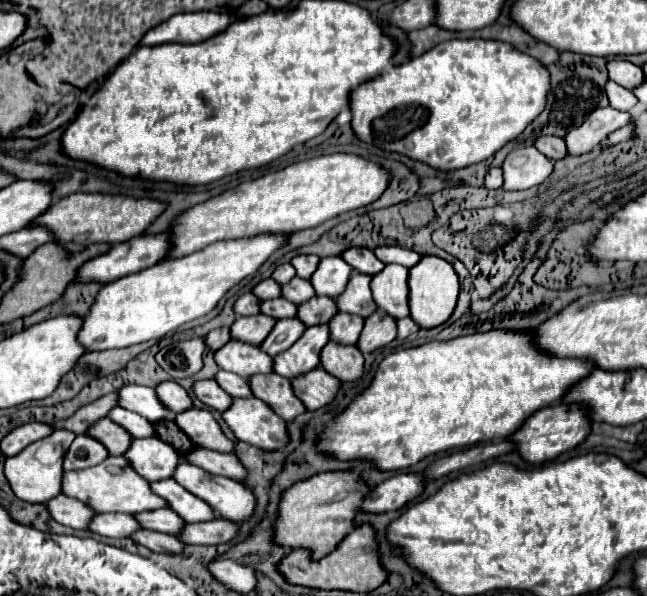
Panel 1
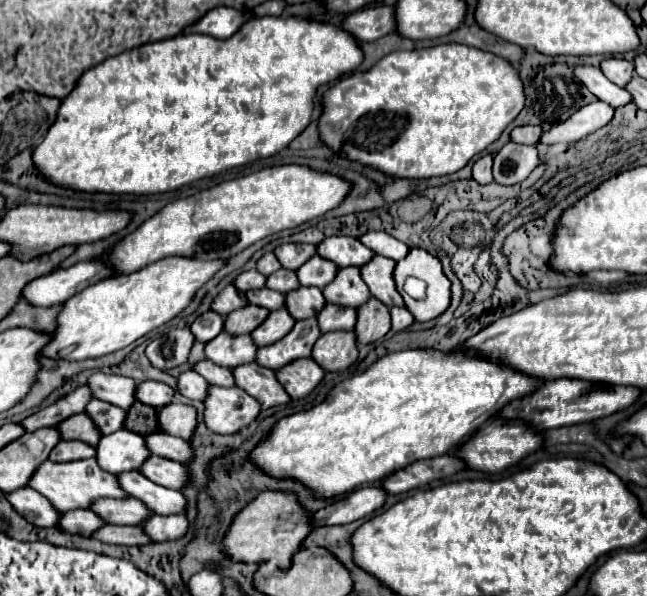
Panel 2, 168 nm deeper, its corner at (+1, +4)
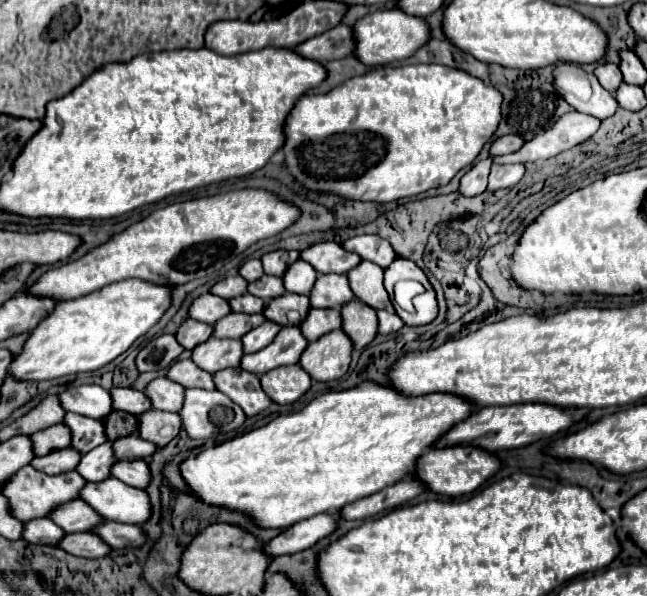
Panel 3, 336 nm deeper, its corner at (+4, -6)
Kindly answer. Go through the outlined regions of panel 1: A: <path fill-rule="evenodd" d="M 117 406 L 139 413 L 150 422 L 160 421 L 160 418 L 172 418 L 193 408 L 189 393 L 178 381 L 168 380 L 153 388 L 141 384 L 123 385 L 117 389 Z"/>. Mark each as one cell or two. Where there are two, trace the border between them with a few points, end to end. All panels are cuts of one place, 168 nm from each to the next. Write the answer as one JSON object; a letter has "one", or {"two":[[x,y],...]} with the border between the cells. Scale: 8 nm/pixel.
{"A":{"two":[[155,388],[155,395],[159,402],[174,414]]}}

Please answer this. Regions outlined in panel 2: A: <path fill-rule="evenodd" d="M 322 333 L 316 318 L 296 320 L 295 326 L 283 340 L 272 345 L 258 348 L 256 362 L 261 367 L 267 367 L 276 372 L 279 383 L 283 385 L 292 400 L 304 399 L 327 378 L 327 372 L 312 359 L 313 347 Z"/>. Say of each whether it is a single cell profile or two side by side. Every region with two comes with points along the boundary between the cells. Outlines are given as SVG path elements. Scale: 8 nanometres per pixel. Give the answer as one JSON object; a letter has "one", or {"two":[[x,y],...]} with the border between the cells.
{"A":{"two":[[311,358],[291,360],[275,371]]}}

